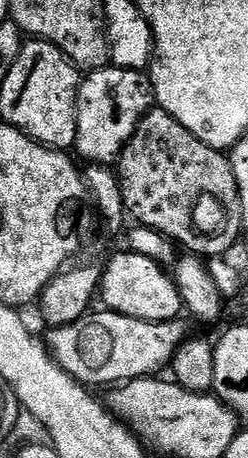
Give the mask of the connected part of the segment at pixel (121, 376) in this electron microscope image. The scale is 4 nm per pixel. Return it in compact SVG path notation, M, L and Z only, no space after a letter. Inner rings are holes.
M105 308L99 311L99 314L87 312L63 328L52 329L48 339L54 361L87 388L110 386L113 382L125 384L135 378L157 375L158 369L173 359L178 347L188 337L182 320L145 322Z

